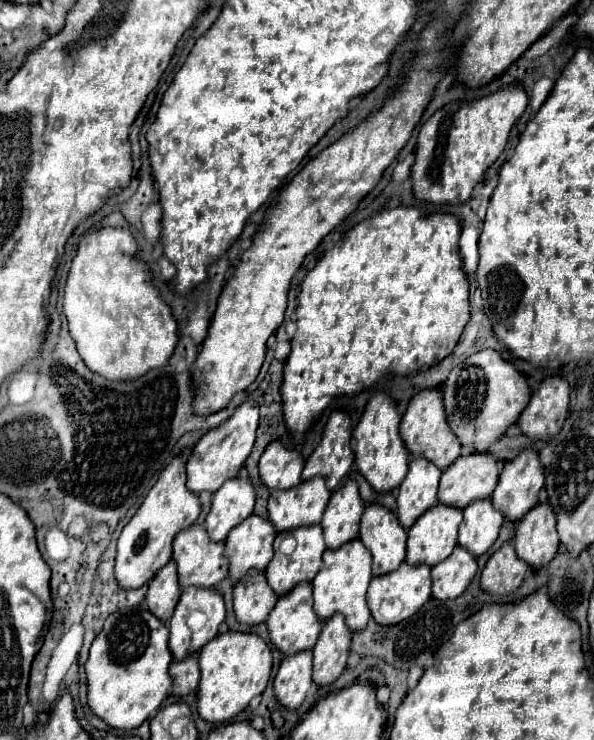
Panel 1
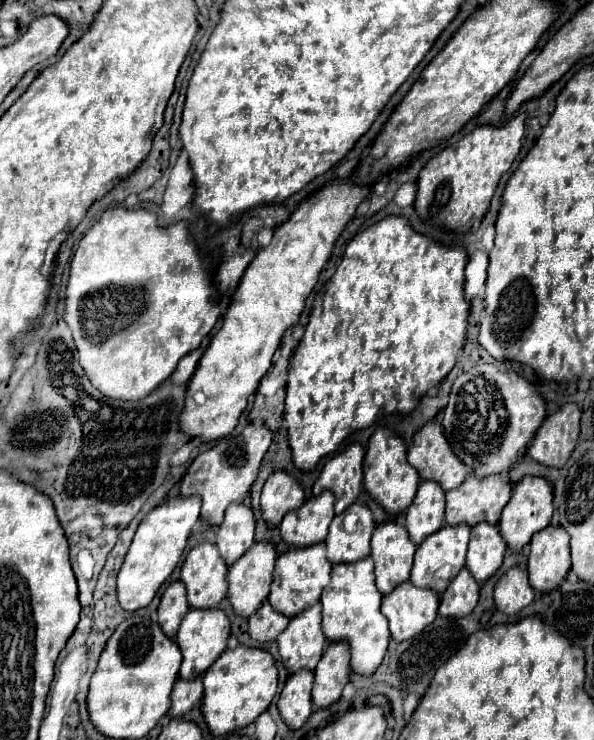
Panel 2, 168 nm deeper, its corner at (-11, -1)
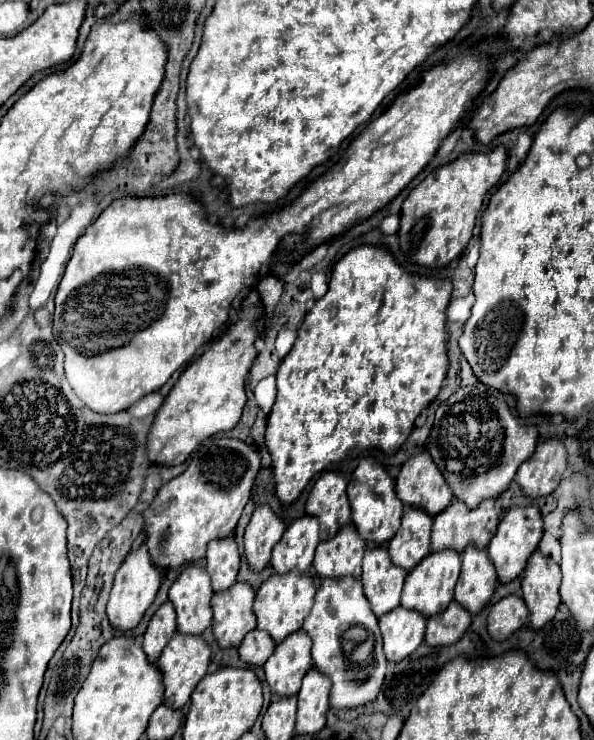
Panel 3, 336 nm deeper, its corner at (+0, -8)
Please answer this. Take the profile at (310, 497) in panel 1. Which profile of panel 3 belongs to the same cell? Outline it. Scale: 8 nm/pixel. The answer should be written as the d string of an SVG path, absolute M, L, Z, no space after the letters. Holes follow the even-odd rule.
M304 515L294 519L284 531L282 539L272 549L272 567L276 573L288 573L292 567L308 571L314 559L318 539L318 519Z

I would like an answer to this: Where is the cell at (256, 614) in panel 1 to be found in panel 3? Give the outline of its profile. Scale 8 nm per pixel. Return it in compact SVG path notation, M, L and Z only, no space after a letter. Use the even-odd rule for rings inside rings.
M254 629L242 639L238 653L240 653L240 659L248 665L264 665L266 659L272 655L274 647L276 647L276 641L266 631Z

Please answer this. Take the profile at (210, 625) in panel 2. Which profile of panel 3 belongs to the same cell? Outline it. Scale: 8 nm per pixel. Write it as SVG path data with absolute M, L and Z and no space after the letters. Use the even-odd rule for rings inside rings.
M176 633L168 645L164 647L158 667L164 673L164 703L168 707L184 707L190 701L190 695L196 687L196 683L206 675L208 665L210 665L210 645L204 641L202 635L186 635L186 633Z

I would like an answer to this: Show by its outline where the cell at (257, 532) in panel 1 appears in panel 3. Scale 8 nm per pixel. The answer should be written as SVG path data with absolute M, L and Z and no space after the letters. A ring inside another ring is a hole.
M236 581L228 591L214 593L214 637L220 647L238 647L244 635L256 627L252 603L254 589L242 581Z

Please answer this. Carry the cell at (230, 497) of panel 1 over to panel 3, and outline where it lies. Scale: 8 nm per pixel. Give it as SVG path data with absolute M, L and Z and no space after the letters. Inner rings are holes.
M234 533L224 539L216 539L208 543L206 571L212 577L214 591L224 591L232 583L236 583L238 569L240 569L240 553L238 553Z

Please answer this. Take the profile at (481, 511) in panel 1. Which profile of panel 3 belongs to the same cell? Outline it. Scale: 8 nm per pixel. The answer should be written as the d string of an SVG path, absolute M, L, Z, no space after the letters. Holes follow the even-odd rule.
M468 545L462 553L462 571L456 583L454 599L476 615L496 589L496 569L484 549Z

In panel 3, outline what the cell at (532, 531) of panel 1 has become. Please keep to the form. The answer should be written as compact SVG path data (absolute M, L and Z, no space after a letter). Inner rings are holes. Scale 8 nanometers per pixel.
M534 551L522 573L522 597L530 611L530 627L546 625L560 605L560 567L552 557Z

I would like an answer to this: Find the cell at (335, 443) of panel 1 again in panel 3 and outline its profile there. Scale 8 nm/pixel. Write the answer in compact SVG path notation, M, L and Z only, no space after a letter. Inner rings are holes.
M328 471L324 473L320 479L316 479L308 499L306 499L306 513L308 515L316 515L320 521L320 541L330 539L332 535L336 535L336 531L344 525L350 523L350 503L346 497L346 479L342 473L336 471Z

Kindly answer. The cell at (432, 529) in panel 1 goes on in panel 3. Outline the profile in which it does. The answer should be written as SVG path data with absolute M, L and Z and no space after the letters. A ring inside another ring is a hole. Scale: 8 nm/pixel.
M442 549L442 551L430 551L422 563L418 563L412 571L406 573L400 605L406 609L420 611L422 615L430 617L438 611L444 611L448 603L454 599L454 585L460 575L460 553L454 549Z

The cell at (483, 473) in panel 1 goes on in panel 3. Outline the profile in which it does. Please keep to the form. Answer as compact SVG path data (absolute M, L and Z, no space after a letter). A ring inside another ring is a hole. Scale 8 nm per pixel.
M456 499L444 511L440 511L434 517L434 525L432 525L432 549L440 551L444 547L452 547L456 551L464 551L464 547L468 543L474 543L476 547L484 549L488 545L488 541L492 539L492 535L496 533L498 521L500 521L500 511L496 509L496 501L494 499L486 499L476 509L468 509L466 503L460 503Z

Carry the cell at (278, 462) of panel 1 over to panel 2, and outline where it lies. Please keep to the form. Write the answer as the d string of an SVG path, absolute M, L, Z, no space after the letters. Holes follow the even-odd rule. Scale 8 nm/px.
M273 472L261 492L261 512L263 520L269 528L279 526L283 516L291 510L297 510L305 502L303 488L287 474L287 472Z

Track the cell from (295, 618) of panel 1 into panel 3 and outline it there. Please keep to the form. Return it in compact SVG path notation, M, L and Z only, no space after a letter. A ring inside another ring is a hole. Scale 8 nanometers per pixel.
M304 629L290 633L284 641L280 641L274 653L264 663L266 681L278 697L296 695L302 683L302 677L310 669L310 647L312 641Z

